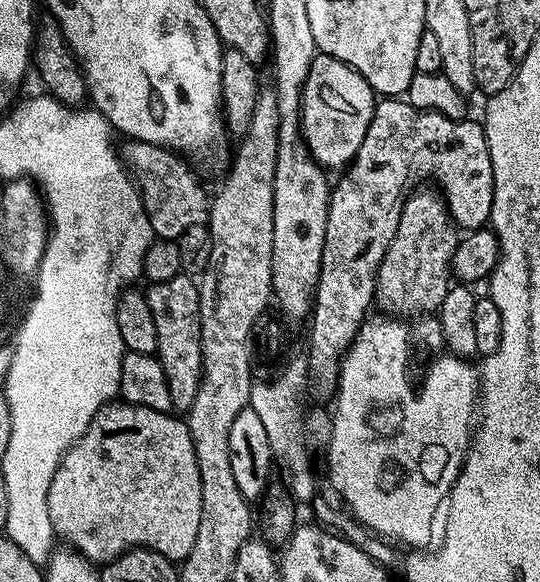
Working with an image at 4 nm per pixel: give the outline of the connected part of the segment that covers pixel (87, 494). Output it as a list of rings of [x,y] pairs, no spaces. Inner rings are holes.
[[[125,402],[105,404],[92,418],[84,435],[77,437],[74,443],[67,447],[64,458],[48,486],[48,518],[51,519],[51,528],[55,537],[63,545],[69,546],[73,551],[79,552],[84,559],[98,566],[109,564],[121,552],[127,552],[130,548],[150,548],[169,560],[175,562],[185,560],[192,546],[196,546],[196,534],[200,530],[200,466],[196,466],[196,450],[192,446],[189,423],[177,415],[157,412],[139,404]]]

